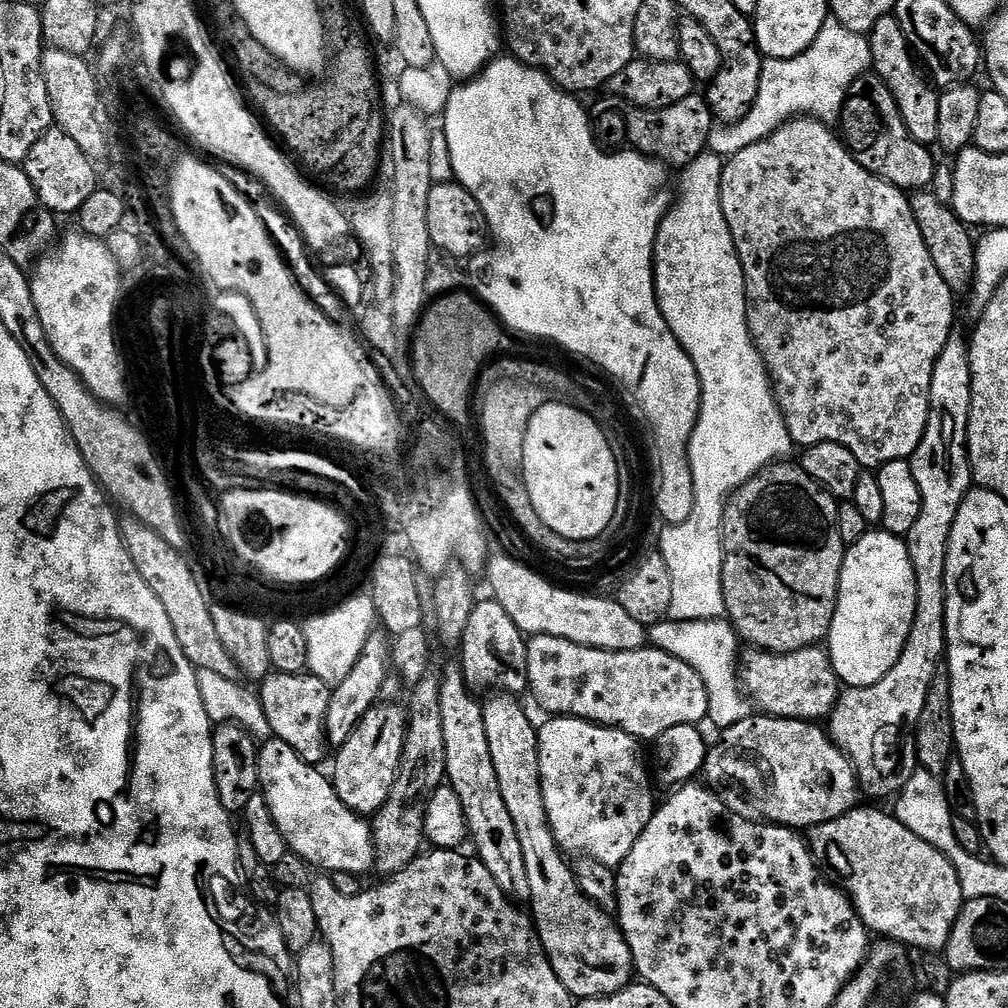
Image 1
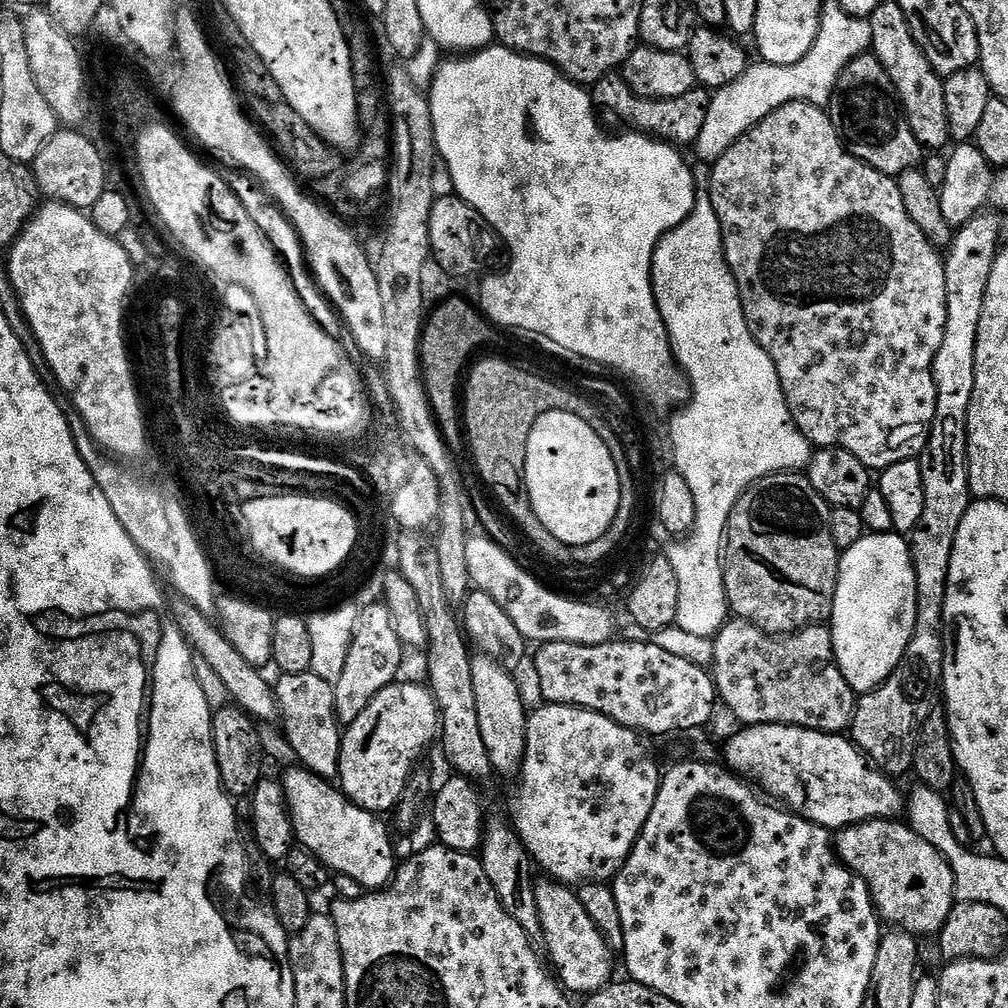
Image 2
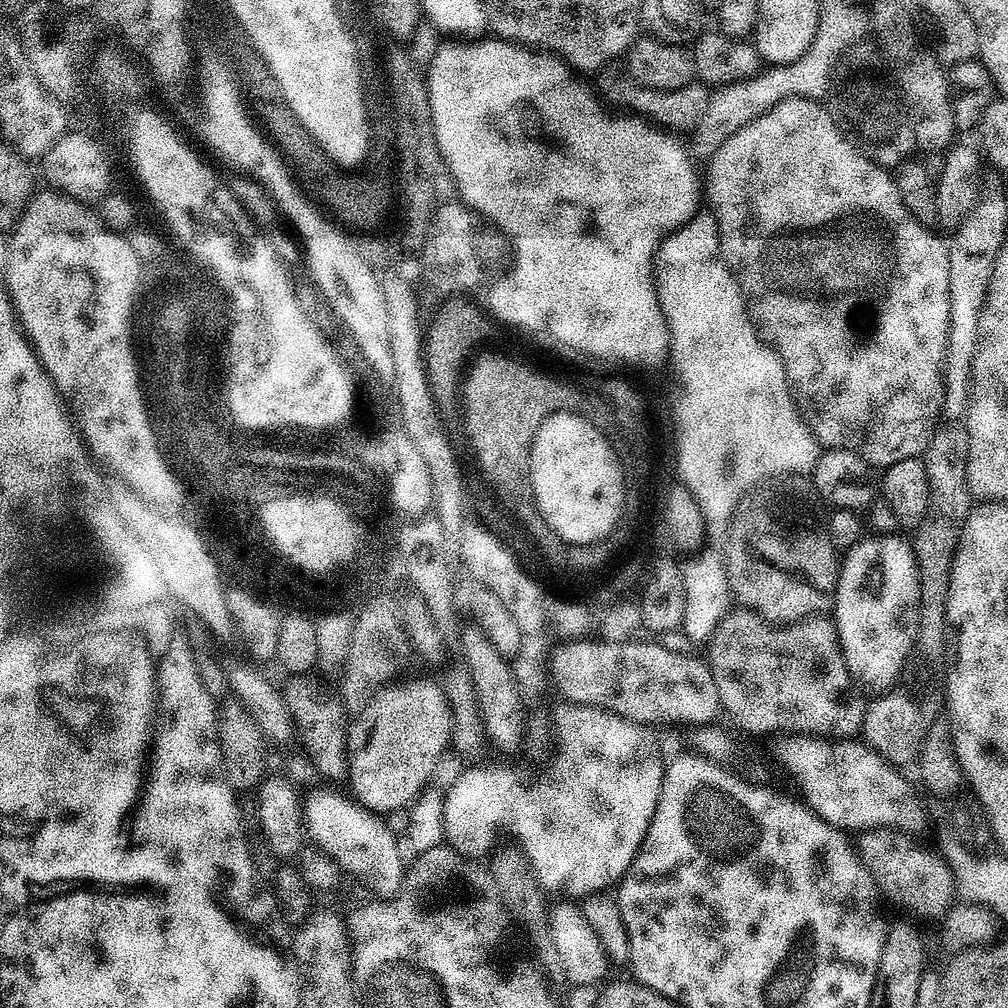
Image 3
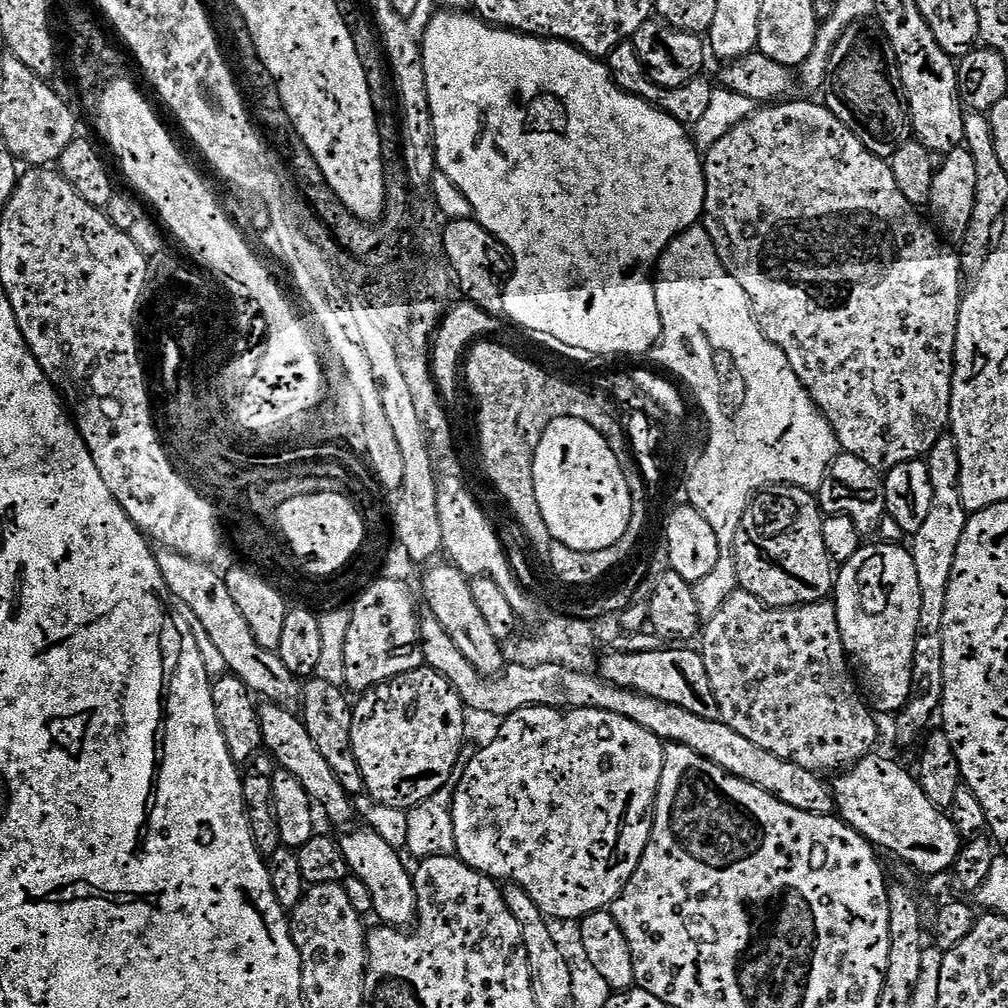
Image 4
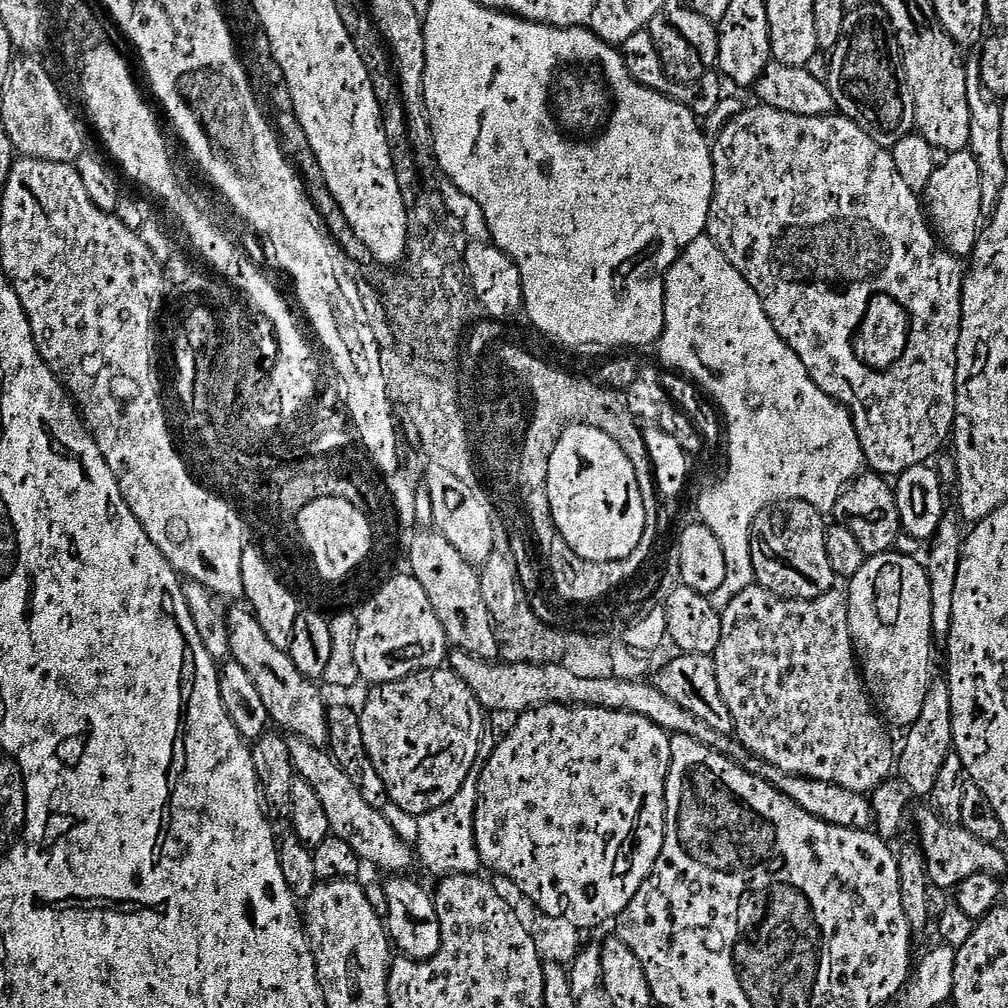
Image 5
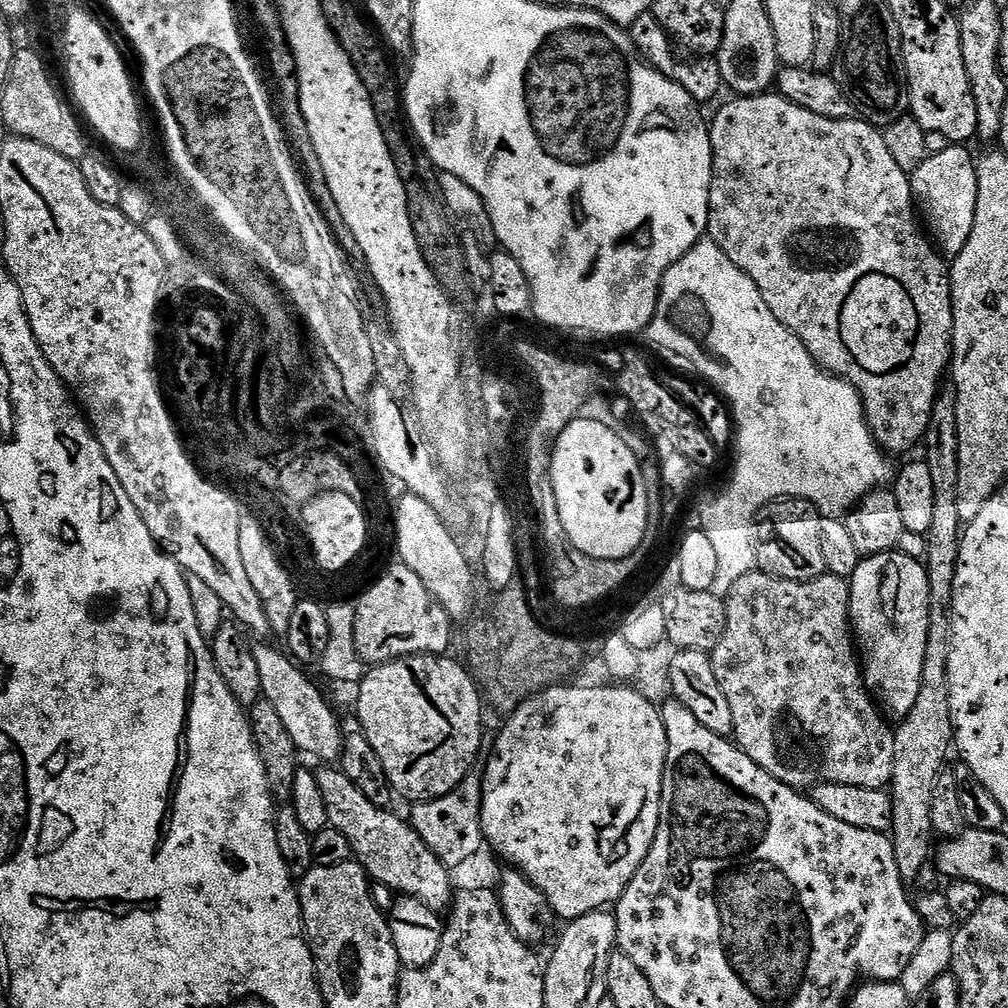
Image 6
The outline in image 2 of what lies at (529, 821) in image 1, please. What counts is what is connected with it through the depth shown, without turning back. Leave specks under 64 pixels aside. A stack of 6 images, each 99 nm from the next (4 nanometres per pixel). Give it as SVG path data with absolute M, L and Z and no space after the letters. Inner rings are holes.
M487 658L473 659L472 673L474 698L478 698L478 724L482 726L482 742L486 742L492 771L497 777L515 781L523 770L530 715L529 709L524 709L524 696L516 685L517 677ZM544 878L544 881L541 879L537 883L536 901L544 931L542 943L548 947L547 959L550 964L550 959L552 959L551 967L559 983L569 993L599 992L613 979L612 956L614 952L609 948L608 941L604 939L596 923L590 918L590 914L586 914L586 906L582 906L579 895L561 881Z

